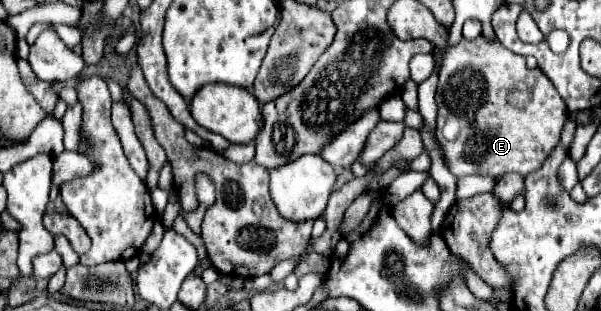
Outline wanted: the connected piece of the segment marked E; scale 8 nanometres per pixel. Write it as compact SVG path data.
M480 34L476 40L462 38L456 46L450 46L446 50L438 78L436 104L436 136L448 160L448 168L456 178L468 174L502 176L508 172L528 176L530 172L540 170L552 150L560 144L562 128L568 120L568 108L548 76L544 76L540 68L530 70L524 56L510 52L498 38L490 40L484 34Z

